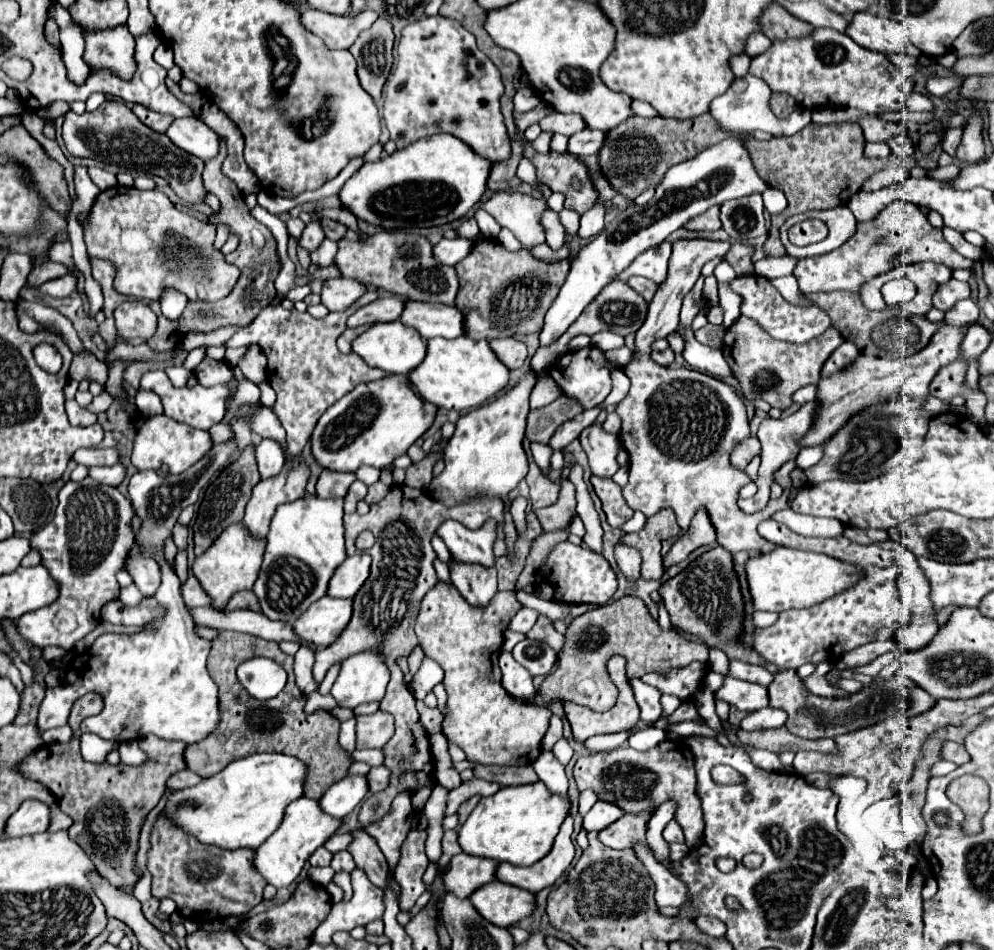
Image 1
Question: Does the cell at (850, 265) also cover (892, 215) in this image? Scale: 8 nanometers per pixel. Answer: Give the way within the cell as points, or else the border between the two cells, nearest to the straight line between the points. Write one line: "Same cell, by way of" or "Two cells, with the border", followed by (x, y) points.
Same cell, by way of (871, 239)

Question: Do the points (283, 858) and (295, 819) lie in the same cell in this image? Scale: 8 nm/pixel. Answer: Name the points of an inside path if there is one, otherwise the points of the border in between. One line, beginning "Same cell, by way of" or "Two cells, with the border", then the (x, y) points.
Same cell, by way of (292, 840)

